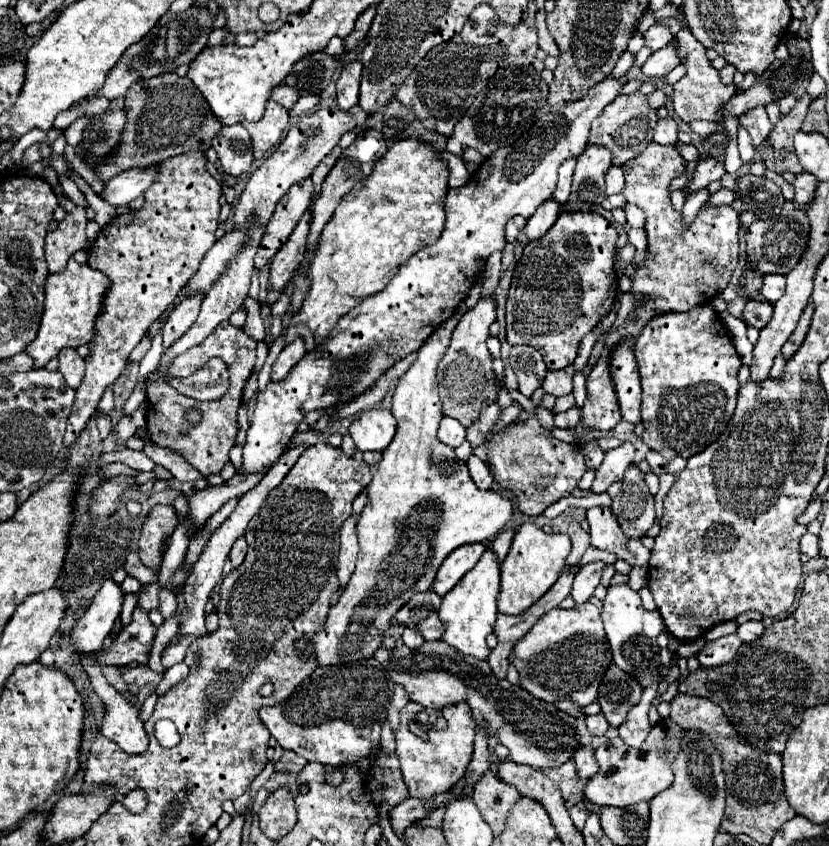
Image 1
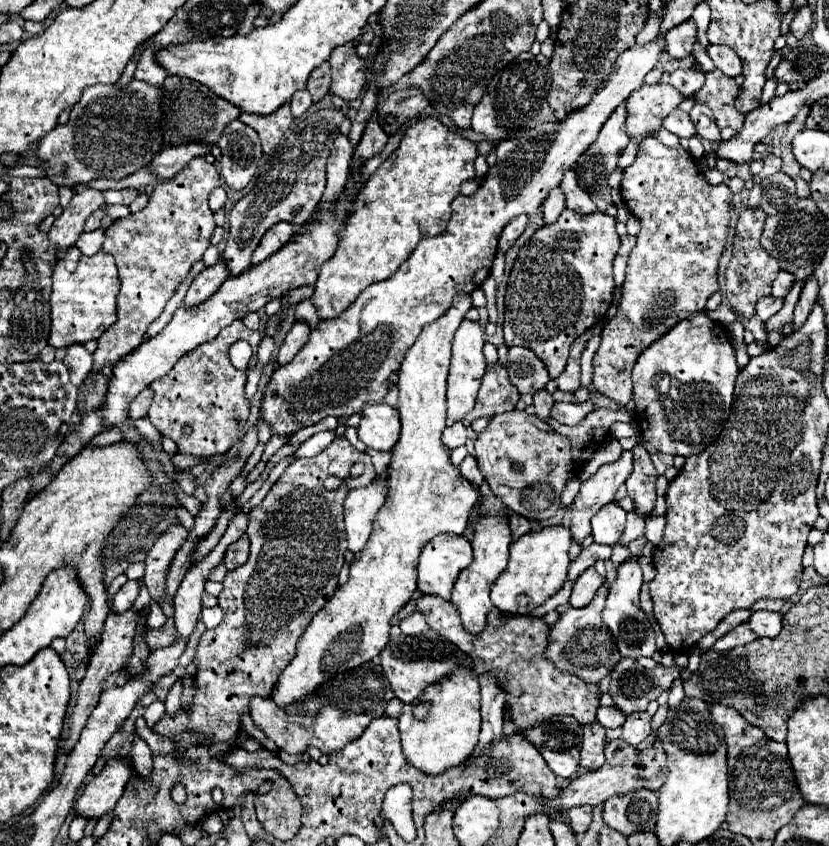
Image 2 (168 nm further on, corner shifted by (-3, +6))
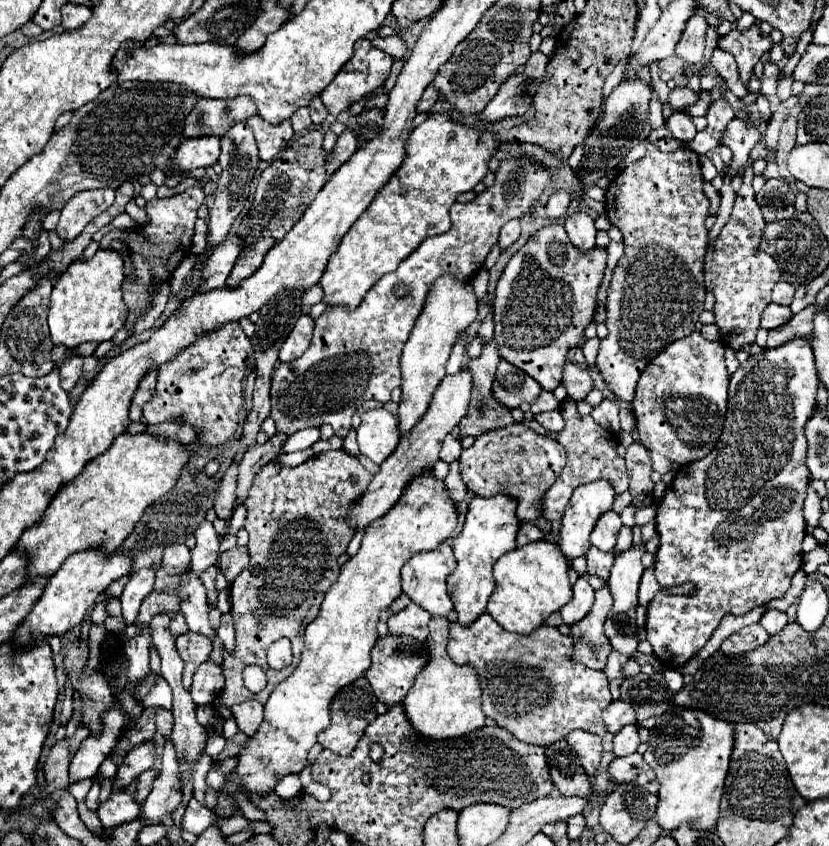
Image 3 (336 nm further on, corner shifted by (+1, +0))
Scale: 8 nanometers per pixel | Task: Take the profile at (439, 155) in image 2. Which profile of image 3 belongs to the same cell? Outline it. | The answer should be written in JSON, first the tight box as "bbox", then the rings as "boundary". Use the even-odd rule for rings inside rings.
{"bbox":[321,112,499,310],"boundary":[[[447,112],[429,114],[429,118],[417,126],[407,142],[405,142],[405,160],[399,166],[399,170],[389,178],[389,182],[377,192],[369,208],[357,218],[357,222],[349,228],[349,232],[343,236],[337,252],[331,256],[327,270],[321,278],[321,288],[325,292],[323,302],[327,306],[345,306],[349,310],[355,310],[367,290],[385,274],[397,270],[397,266],[425,240],[435,234],[445,234],[445,230],[451,228],[449,208],[455,204],[457,196],[463,192],[473,190],[477,182],[483,180],[487,174],[487,162],[493,156],[493,150],[499,146],[497,134],[483,130],[483,128],[467,128],[449,118]]]}

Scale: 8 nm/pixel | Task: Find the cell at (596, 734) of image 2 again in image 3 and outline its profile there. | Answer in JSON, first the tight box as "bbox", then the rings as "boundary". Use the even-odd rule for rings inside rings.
{"bbox":[567,730,603,776],"boundary":[[[573,730],[567,736],[567,742],[579,754],[581,766],[585,768],[585,772],[589,776],[593,776],[597,772],[597,768],[599,768],[599,760],[601,760],[601,752],[603,752],[601,736],[593,734],[593,732],[585,732],[585,730]]]}

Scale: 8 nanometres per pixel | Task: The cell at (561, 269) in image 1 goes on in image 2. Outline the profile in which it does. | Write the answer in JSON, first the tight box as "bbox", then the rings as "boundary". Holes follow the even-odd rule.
{"bbox":[503,210,617,394],"boundary":[[[563,210],[557,222],[541,226],[519,250],[507,282],[503,320],[503,338],[509,346],[507,372],[519,394],[535,394],[547,386],[549,378],[555,380],[565,370],[573,340],[604,318],[616,289],[613,258],[617,250],[615,218],[603,212],[581,218],[571,210]]]}

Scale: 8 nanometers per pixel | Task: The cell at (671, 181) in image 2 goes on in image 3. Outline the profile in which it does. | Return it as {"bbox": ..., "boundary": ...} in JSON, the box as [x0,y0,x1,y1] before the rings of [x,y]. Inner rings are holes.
{"bbox":[597,144,711,402],"boundary":[[[655,144],[647,146],[647,154],[621,170],[621,174],[611,182],[605,200],[607,216],[613,226],[623,232],[625,254],[619,260],[609,296],[607,296],[607,338],[601,340],[597,354],[597,368],[609,390],[625,402],[631,402],[635,396],[635,386],[639,374],[663,348],[671,342],[689,336],[695,330],[699,314],[703,312],[705,302],[705,282],[703,282],[703,264],[707,252],[705,218],[709,214],[711,202],[703,192],[701,164],[699,154],[689,148],[679,148],[675,152],[661,152]]]}

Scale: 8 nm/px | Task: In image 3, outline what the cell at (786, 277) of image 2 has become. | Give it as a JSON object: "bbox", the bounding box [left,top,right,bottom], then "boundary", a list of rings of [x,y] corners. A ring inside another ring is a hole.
{"bbox":[771,280,795,306],"boundary":[[[779,280],[779,282],[775,284],[775,288],[773,288],[771,300],[773,300],[775,304],[785,304],[785,306],[789,306],[789,304],[793,302],[795,290],[795,286],[789,284],[789,282]]]}

